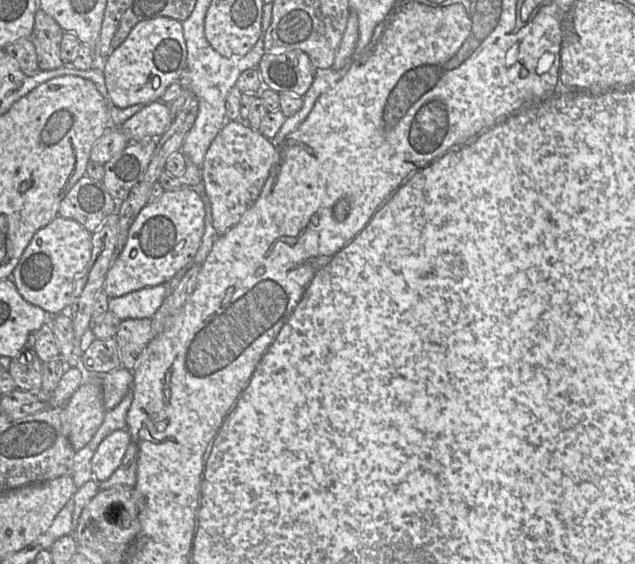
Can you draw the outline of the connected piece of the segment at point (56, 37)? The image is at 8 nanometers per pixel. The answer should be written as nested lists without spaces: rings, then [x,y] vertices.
[[[37,8],[29,39],[35,48],[40,70],[54,70],[64,65],[60,58],[63,33],[64,31],[52,17]]]

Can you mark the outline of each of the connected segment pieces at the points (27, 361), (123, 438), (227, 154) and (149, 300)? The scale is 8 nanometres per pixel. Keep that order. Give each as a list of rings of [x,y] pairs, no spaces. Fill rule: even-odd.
[[[30,350],[22,351],[17,357],[11,358],[9,369],[7,372],[14,380],[17,389],[23,391],[42,390],[42,376],[41,376],[42,361]]]
[[[120,429],[105,437],[92,458],[93,479],[98,482],[107,480],[120,466],[131,436],[127,429]]]
[[[228,120],[211,143],[201,165],[202,183],[210,200],[212,222],[219,235],[234,227],[258,199],[277,159],[277,146],[246,123]]]
[[[167,284],[145,287],[109,299],[109,310],[119,319],[150,318],[154,316],[169,293]]]

